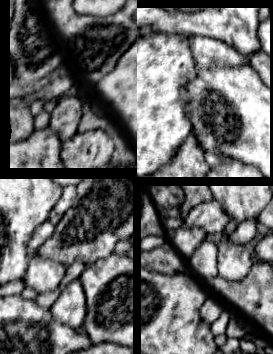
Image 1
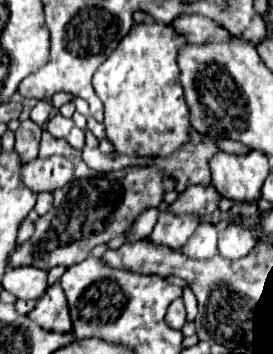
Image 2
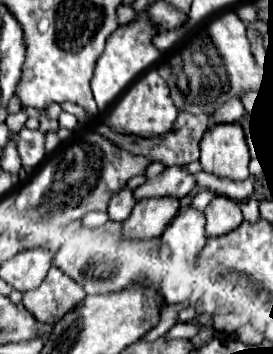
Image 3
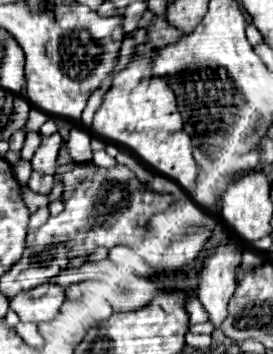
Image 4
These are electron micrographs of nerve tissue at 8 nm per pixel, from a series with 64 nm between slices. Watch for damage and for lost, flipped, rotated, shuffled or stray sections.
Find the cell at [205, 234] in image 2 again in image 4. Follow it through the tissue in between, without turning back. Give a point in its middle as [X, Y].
[218, 277]

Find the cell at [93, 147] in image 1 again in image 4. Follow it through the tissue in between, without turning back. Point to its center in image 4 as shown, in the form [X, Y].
[43, 184]

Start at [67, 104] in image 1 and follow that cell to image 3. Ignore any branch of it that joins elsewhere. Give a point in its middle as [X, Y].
[30, 146]

